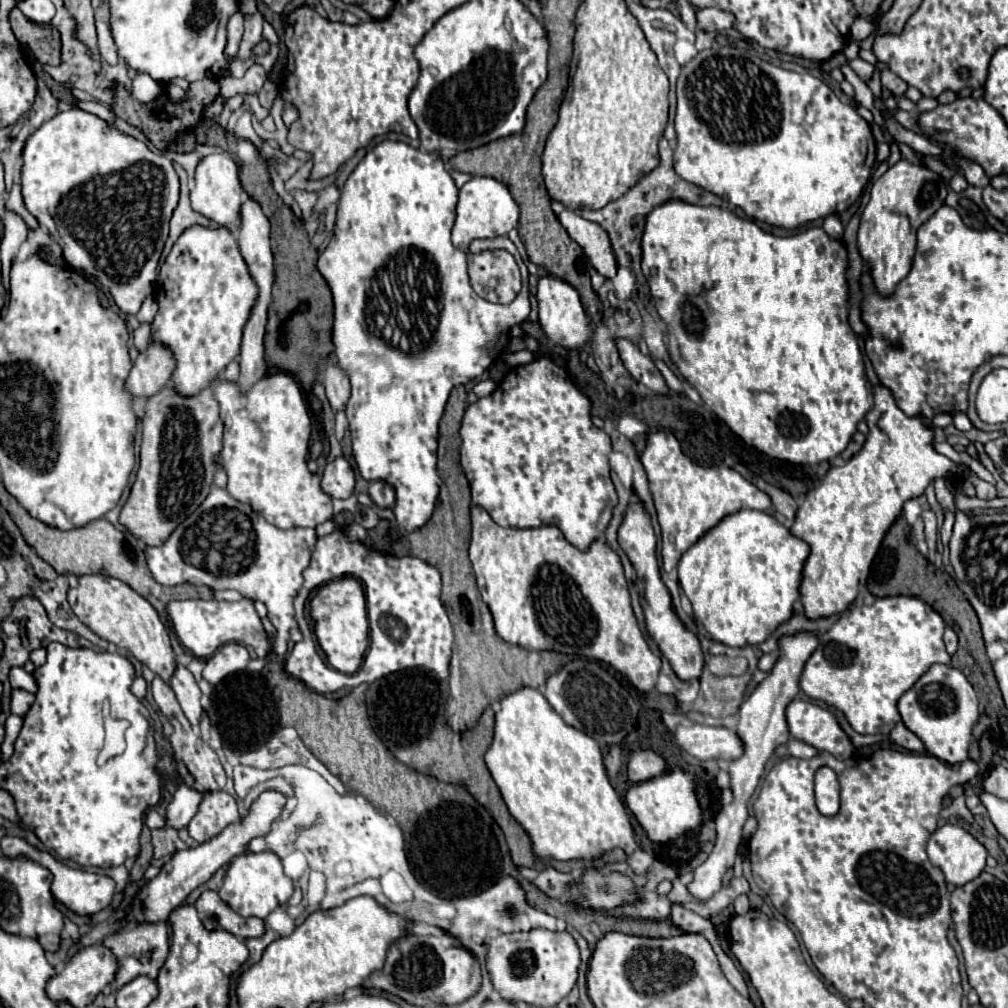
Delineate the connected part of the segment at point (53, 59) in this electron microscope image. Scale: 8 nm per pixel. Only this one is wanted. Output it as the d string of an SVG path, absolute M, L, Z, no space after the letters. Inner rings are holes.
M18 8L10 12L10 26L16 40L32 50L42 64L60 64L60 34L52 26L40 26L30 22Z

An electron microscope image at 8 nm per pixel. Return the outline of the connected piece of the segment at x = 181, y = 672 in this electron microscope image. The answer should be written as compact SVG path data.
M178 664L172 680L170 680L170 688L174 690L188 722L196 728L200 724L200 718L202 718L202 704L200 704L200 698L202 698L202 692L194 680L194 676L182 666Z

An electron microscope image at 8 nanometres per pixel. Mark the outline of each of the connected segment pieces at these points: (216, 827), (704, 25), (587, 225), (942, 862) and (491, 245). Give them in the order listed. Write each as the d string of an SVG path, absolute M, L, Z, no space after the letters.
M212 792L204 794L198 812L188 824L188 834L198 842L208 842L210 838L218 836L228 824L238 822L238 806L236 800L226 792Z
M704 8L696 12L696 22L698 28L704 32L712 32L712 30L724 30L724 28L732 28L734 24L734 16L718 10L718 8Z
M562 210L558 214L560 224L566 228L568 236L586 252L592 266L604 276L614 278L616 276L616 258L612 254L612 246L608 242L608 232L598 226L596 222L584 220L572 210Z
M944 824L932 832L932 836L926 842L926 854L928 860L942 870L946 882L954 886L964 886L966 882L974 880L984 870L988 856L986 848L974 836L970 836L962 826L954 824Z
M500 236L500 238L492 238L492 239L476 239L473 240L471 245L469 246L469 250L472 253L480 253L485 250L494 250L494 248L504 248L507 250L518 260L518 264L520 266L524 266L524 262L522 262L522 258L520 258L520 254L518 254L518 250L516 250L516 246L506 238L506 236Z

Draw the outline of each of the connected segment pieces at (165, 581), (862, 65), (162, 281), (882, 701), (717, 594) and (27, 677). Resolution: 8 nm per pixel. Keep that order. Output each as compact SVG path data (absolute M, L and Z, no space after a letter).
M214 486L208 498L198 506L194 514L190 514L172 536L156 548L146 548L146 562L154 576L154 580L162 586L176 584L204 584L210 590L236 590L246 598L260 600L268 608L268 618L276 626L276 644L274 652L284 656L288 652L288 628L292 628L292 600L298 594L304 578L302 572L310 562L312 550L316 546L317 534L312 528L290 528L280 530L268 524L260 514L256 514L248 504L234 500L226 490Z
M862 58L850 60L850 68L852 68L852 70L858 74L858 78L864 80L864 82L868 82L868 80L872 78L872 74L874 74L874 66L868 64L868 62L864 62Z
M192 226L182 232L164 266L160 268L158 290L162 298L158 300L160 310L152 322L152 340L166 346L176 360L172 388L180 396L194 396L208 388L208 384L212 384L240 354L242 328L250 316L252 306L256 304L258 288L246 268L246 262L238 250L238 242L232 232L228 232L226 228L208 230L202 226Z
M912 596L876 598L876 602L870 606L856 604L826 634L820 636L820 644L808 658L798 686L808 698L838 708L858 734L888 736L890 730L902 720L896 706L900 696L910 690L932 664L950 664L942 632L944 620L940 614L934 612L926 602Z
M744 508L724 516L682 554L678 582L710 638L736 648L762 644L792 616L808 554L810 546L792 536L774 514Z
M12 668L10 670L10 684L12 684L12 688L22 688L22 690L28 690L32 694L36 692L36 680L24 668Z

